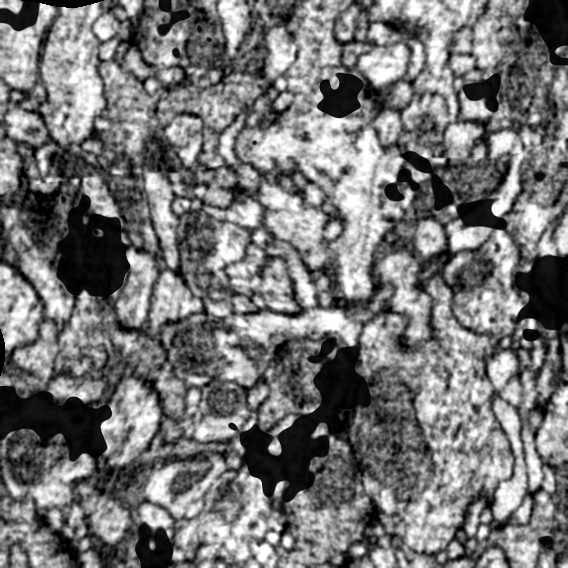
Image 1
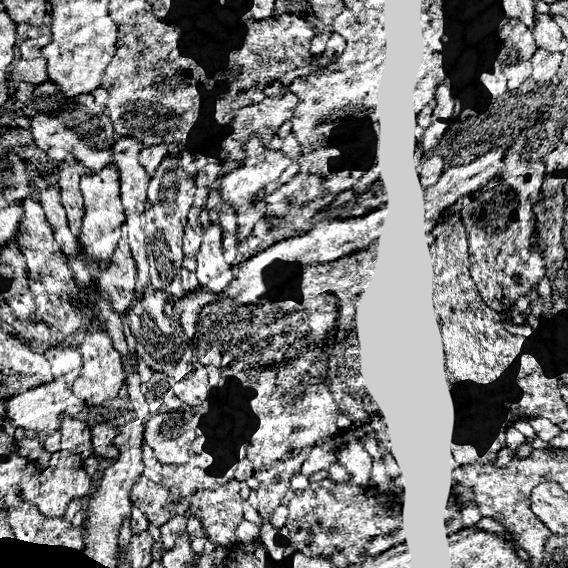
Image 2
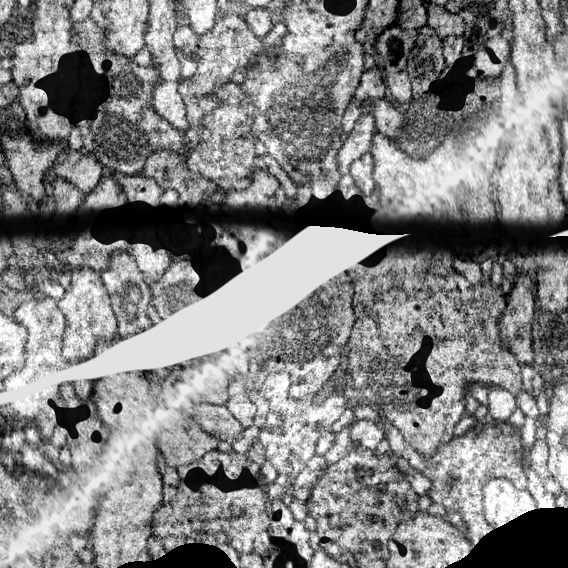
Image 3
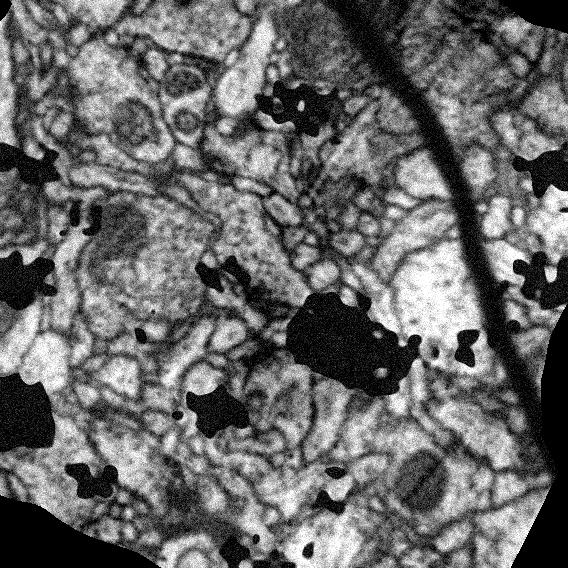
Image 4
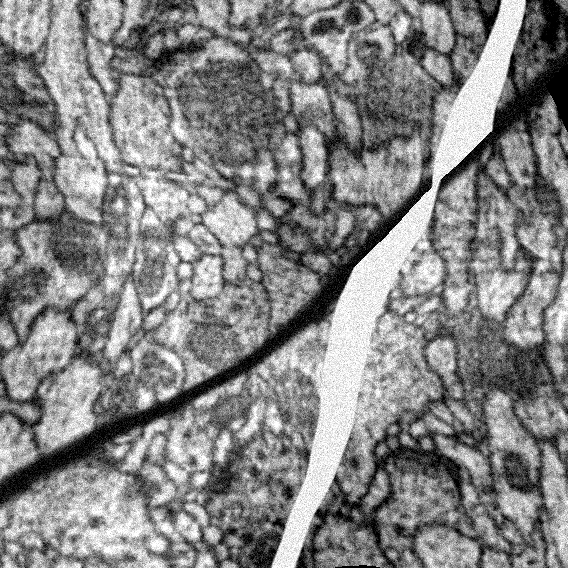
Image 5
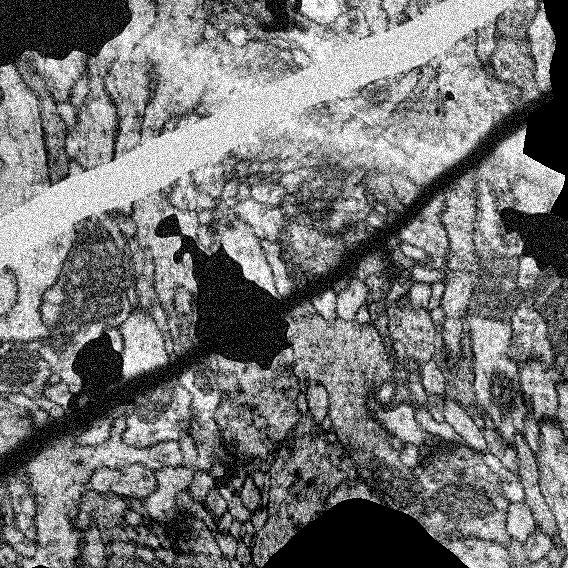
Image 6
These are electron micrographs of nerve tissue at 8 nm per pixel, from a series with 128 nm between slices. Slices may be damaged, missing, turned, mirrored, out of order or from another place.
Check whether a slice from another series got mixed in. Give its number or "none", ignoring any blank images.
4

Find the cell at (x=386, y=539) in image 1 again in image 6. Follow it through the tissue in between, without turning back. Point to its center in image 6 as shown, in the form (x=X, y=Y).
(x=317, y=400)

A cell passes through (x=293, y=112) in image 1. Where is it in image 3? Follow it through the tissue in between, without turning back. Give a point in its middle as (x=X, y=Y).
(x=299, y=94)

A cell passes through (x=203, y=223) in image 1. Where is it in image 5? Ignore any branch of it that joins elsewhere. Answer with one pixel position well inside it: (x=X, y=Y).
(x=154, y=273)

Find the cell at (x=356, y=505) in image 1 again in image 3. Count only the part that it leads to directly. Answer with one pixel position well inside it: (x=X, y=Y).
(x=291, y=430)

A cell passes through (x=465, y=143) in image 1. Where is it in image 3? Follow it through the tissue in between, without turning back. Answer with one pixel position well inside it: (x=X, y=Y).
(x=453, y=47)

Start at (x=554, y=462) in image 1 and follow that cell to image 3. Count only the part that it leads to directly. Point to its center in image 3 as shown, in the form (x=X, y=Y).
(x=553, y=264)

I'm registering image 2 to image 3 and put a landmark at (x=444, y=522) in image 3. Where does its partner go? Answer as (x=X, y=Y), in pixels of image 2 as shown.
(x=495, y=527)

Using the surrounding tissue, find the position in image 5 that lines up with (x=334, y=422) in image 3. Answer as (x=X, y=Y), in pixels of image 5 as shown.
(x=240, y=411)

